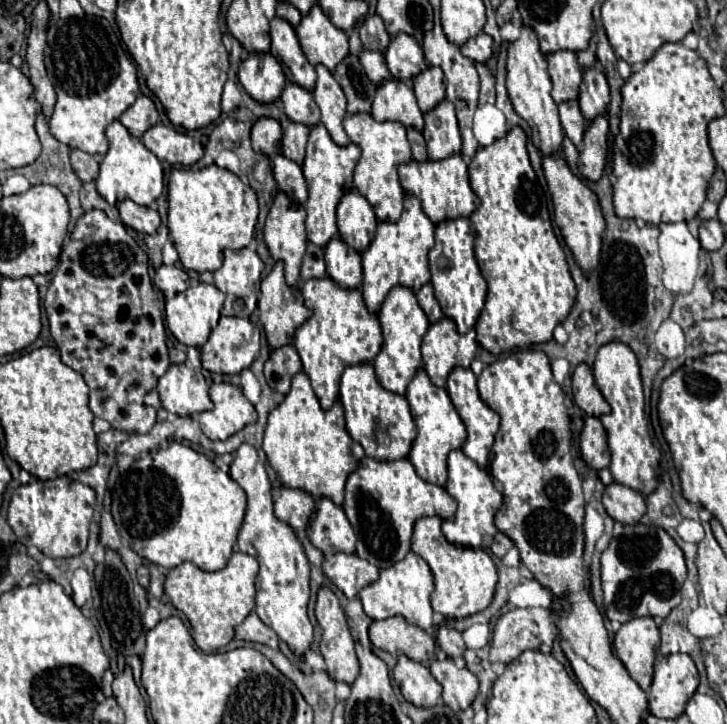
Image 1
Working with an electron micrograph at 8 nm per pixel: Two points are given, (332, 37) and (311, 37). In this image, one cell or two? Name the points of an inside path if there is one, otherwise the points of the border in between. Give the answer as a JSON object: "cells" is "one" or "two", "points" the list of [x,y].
{"cells":"one","points":[[331,45]]}

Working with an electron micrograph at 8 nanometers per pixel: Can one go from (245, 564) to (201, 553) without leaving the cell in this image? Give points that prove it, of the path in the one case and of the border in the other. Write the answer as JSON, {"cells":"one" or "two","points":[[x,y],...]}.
{"cells":"two","points":[[165,571],[179,566],[182,562],[192,562],[200,570],[217,572],[226,567],[233,551],[236,550]]}

